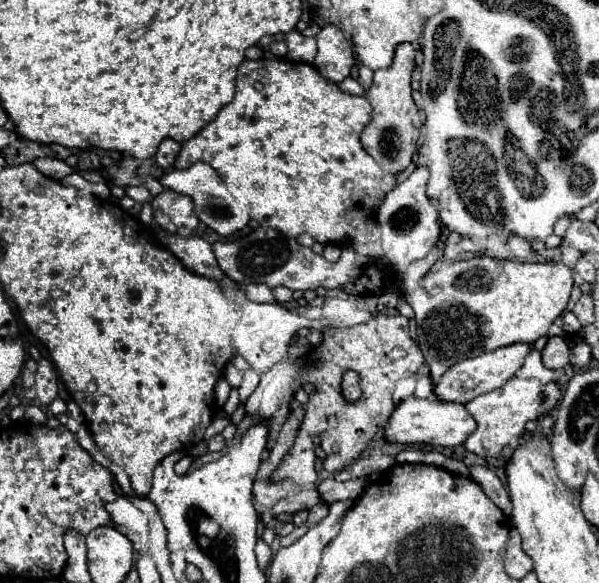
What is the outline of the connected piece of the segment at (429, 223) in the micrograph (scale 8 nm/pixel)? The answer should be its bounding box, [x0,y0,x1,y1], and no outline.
[376,166,442,268]

